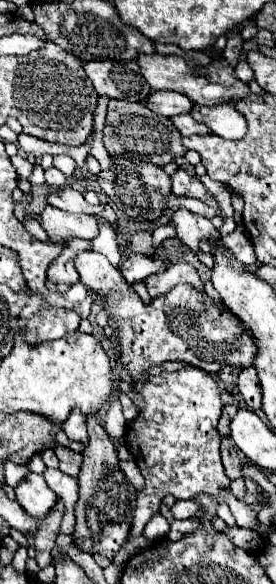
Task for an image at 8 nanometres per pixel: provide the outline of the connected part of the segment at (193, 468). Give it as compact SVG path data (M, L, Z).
M186 366L178 372L150 376L148 382L134 386L146 404L128 424L126 442L134 462L146 478L146 488L138 494L130 538L144 532L146 522L158 512L160 500L166 494L172 494L178 500L196 498L200 494L218 498L222 488L230 488L230 480L220 462L222 436L218 434L218 420L222 414L222 400L216 380L200 368Z

